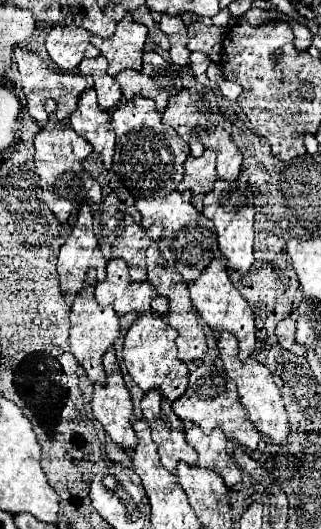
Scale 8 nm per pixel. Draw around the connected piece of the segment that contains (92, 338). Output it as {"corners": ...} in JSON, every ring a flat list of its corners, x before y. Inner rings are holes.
{"corners":[[90,268,86,272,86,282,84,282,80,294,72,302,72,310,70,310,70,322,72,322,70,334,72,336,68,338,68,342,70,342,70,352,76,356,80,366,86,370,86,376,92,382,106,382,106,374,102,368,102,356,120,336,120,324,118,324,118,316,112,306,100,306,96,302,94,286,96,286,96,270]]}

